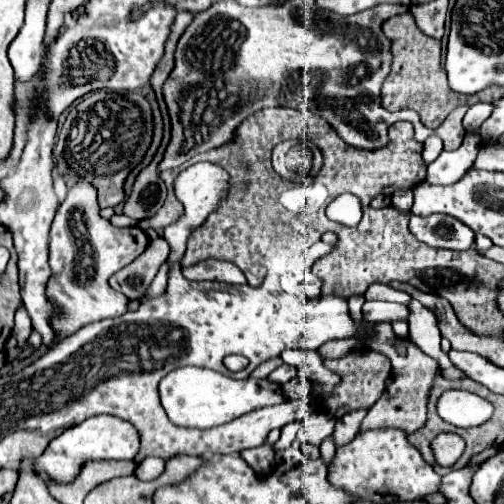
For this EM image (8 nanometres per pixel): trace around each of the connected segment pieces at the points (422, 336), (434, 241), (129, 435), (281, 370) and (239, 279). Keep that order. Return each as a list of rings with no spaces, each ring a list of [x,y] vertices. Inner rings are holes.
[[[411,299],[409,305],[409,339],[429,357],[433,357],[439,363],[439,371],[443,379],[465,379],[467,375],[453,367],[449,361],[449,355],[441,349],[441,333],[437,327],[437,317],[433,317],[433,311],[423,307],[417,299]]]
[[[413,215],[409,229],[423,243],[441,249],[465,251],[475,241],[475,233],[469,231],[469,227],[465,227],[463,223],[457,223],[457,219],[449,215],[427,215],[427,217]]]
[[[95,415],[71,429],[65,429],[59,437],[55,437],[45,449],[45,453],[35,459],[33,467],[45,483],[65,485],[79,475],[81,467],[87,461],[125,461],[133,459],[137,453],[139,453],[139,433],[131,423],[117,419],[115,415]]]
[[[281,365],[281,367],[278,367],[269,375],[269,379],[271,381],[277,381],[277,383],[287,383],[287,381],[291,381],[293,377],[297,377],[299,373],[297,373],[297,369],[295,367],[287,367],[287,365]]]
[[[209,259],[205,263],[197,263],[191,269],[185,269],[185,277],[189,281],[219,281],[231,285],[242,285],[247,279],[233,263]]]

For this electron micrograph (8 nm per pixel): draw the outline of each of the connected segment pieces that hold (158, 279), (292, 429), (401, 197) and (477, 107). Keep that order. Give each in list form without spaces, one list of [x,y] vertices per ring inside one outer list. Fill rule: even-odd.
[[[164,262],[161,265],[157,275],[153,279],[151,287],[149,287],[149,297],[147,297],[147,299],[151,299],[151,297],[157,297],[157,295],[161,295],[165,292],[167,287],[168,271],[169,266]]]
[[[289,423],[281,429],[281,439],[277,441],[277,445],[273,445],[273,449],[285,449],[293,443],[293,439],[297,437],[297,431],[299,431],[299,423]]]
[[[401,189],[393,193],[393,207],[401,209],[401,211],[409,211],[413,205],[413,191],[411,189]]]
[[[477,103],[466,112],[462,124],[466,131],[477,131],[493,110],[492,103]]]

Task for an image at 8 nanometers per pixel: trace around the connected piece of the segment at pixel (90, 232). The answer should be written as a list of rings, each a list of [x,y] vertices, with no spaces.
[[[79,181],[69,187],[65,201],[57,207],[49,233],[49,265],[53,277],[49,279],[47,295],[53,303],[57,303],[57,307],[61,307],[57,319],[53,319],[57,339],[69,337],[87,323],[119,317],[127,311],[129,299],[111,289],[109,277],[137,259],[137,255],[141,255],[147,245],[149,237],[141,227],[119,229],[113,227],[109,219],[99,215],[97,189],[93,189],[89,181]]]

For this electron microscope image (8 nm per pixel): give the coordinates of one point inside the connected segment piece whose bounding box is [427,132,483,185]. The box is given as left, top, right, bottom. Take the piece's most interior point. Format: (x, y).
(447, 169)

